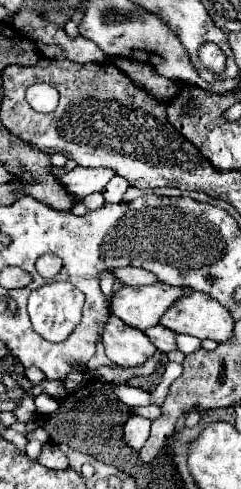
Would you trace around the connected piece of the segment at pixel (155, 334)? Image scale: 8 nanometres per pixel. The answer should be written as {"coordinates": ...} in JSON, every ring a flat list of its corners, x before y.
{"coordinates":[[155,326,151,330,145,330,145,334,151,338,151,342,157,346,157,350,161,352,171,352,177,348,177,332,173,332,171,328,165,328,165,326]]}

